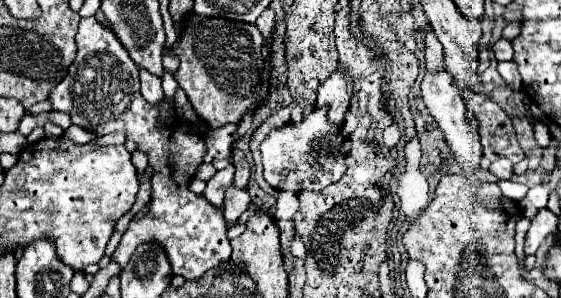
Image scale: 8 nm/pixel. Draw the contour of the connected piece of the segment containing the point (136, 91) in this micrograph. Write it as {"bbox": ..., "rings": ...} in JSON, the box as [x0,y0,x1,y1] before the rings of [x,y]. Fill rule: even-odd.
{"bbox":[48,17,232,281],"rings":[[[96,17],[80,19],[76,45],[78,55],[70,65],[68,75],[48,95],[52,109],[66,111],[74,125],[94,133],[96,137],[124,131],[126,139],[134,141],[138,149],[148,155],[148,163],[154,169],[148,213],[130,221],[112,257],[120,267],[124,267],[138,245],[154,241],[164,249],[174,275],[182,275],[186,281],[200,279],[208,269],[228,261],[232,253],[222,211],[216,211],[216,207],[212,207],[202,195],[188,189],[196,167],[206,155],[204,137],[190,131],[190,123],[184,119],[176,119],[176,127],[160,123],[162,103],[152,105],[142,97],[138,65],[130,59],[114,31],[104,27]]]}

